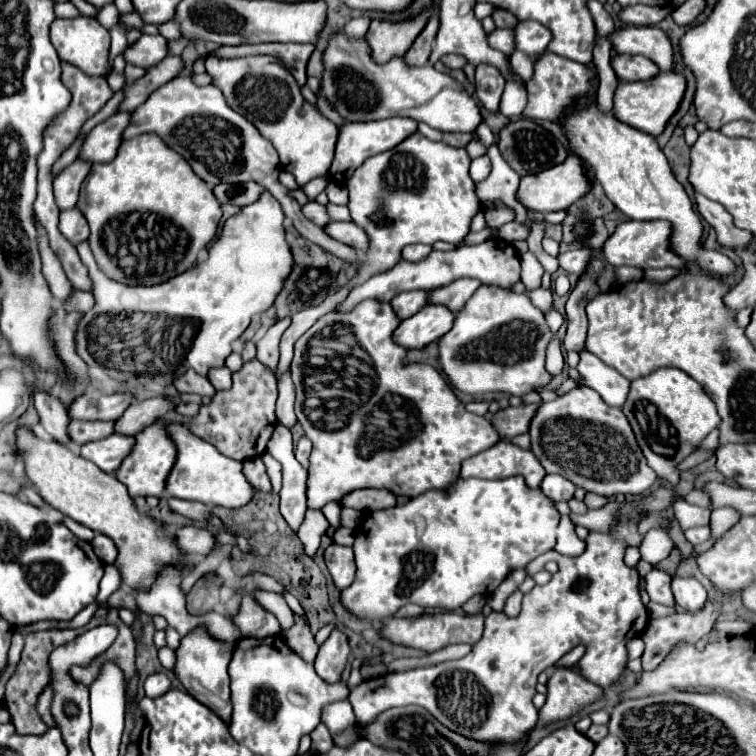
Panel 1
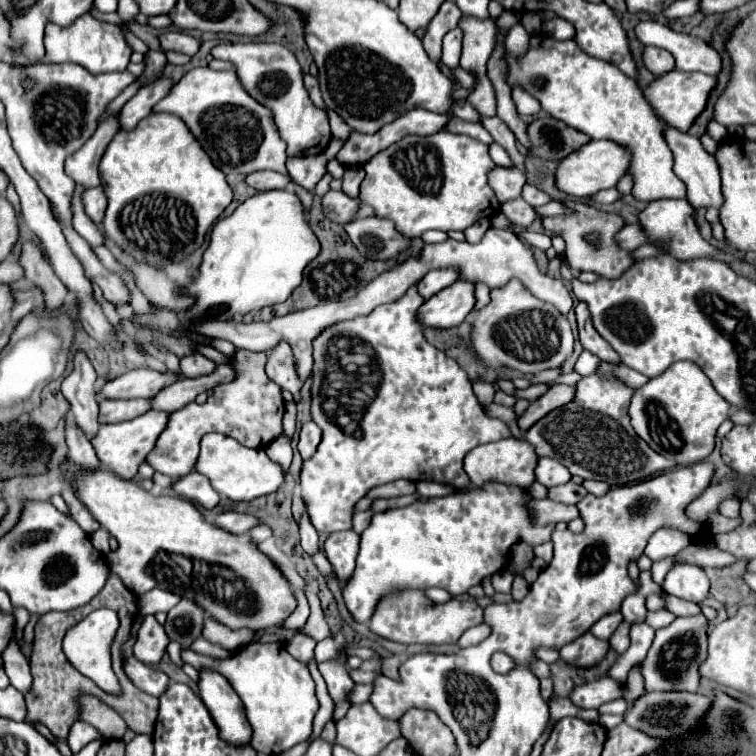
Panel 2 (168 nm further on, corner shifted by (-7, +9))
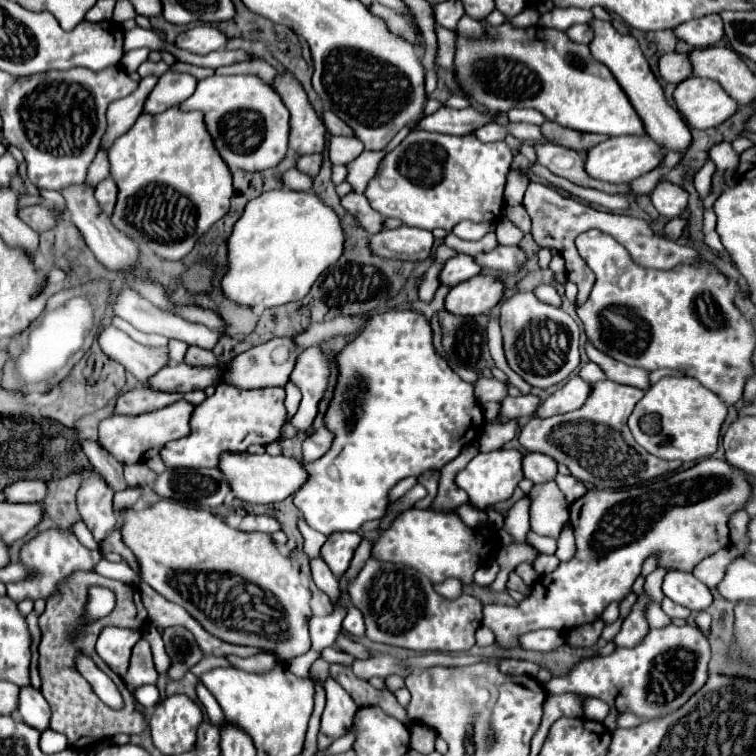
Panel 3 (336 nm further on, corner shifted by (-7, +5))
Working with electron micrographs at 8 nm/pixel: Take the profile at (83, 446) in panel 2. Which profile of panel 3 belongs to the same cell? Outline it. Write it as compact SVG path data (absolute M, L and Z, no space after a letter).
M85 473L85 483L77 493L77 507L81 519L93 533L95 541L103 541L117 523L117 517L111 507L111 499L113 499L113 491L101 479L101 475Z

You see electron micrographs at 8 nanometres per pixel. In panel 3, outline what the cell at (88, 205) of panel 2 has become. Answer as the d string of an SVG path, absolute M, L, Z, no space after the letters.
M111 177L103 179L103 181L97 185L97 189L95 189L95 197L97 197L101 209L103 209L107 215L111 215L113 209L115 209L115 203L117 203L117 185L115 185L115 181L113 181Z

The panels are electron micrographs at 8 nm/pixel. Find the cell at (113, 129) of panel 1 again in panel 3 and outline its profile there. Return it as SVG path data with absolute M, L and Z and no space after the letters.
M167 71L159 77L159 83L151 91L151 95L145 101L145 113L161 113L169 107L179 105L179 101L185 101L195 93L197 79L189 73L177 73Z

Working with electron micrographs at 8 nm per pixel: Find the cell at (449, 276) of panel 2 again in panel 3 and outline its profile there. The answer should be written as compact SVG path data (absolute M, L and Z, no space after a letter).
M459 253L459 255L455 255L453 259L449 259L445 263L439 279L441 279L443 285L451 285L453 287L453 285L457 285L461 281L467 281L467 279L479 275L479 273L481 273L481 265L477 265L471 255Z

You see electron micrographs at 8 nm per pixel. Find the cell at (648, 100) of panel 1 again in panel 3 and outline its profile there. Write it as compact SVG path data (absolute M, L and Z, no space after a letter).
M689 77L677 85L675 103L695 129L717 127L737 111L733 97L729 97L717 81L703 77Z

